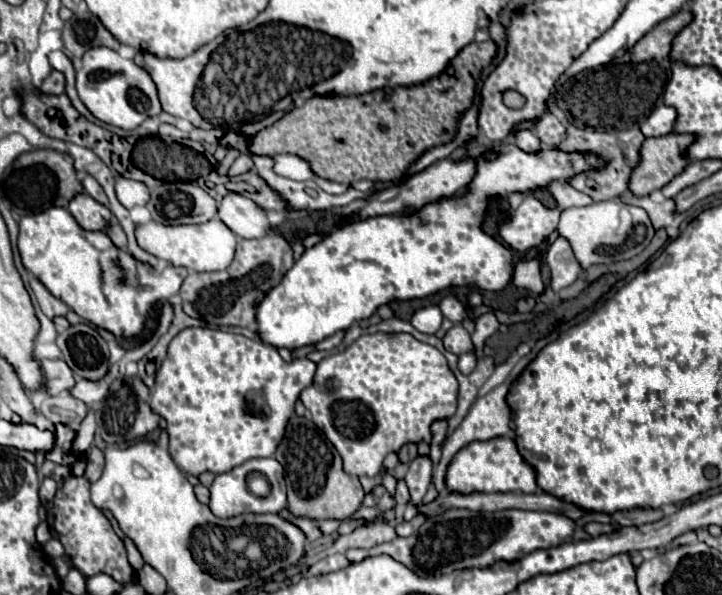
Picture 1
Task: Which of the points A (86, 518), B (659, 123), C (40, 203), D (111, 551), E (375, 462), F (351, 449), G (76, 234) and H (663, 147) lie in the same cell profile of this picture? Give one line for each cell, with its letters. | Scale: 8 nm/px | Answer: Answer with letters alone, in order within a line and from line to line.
A D
B
C
E F
G
H

